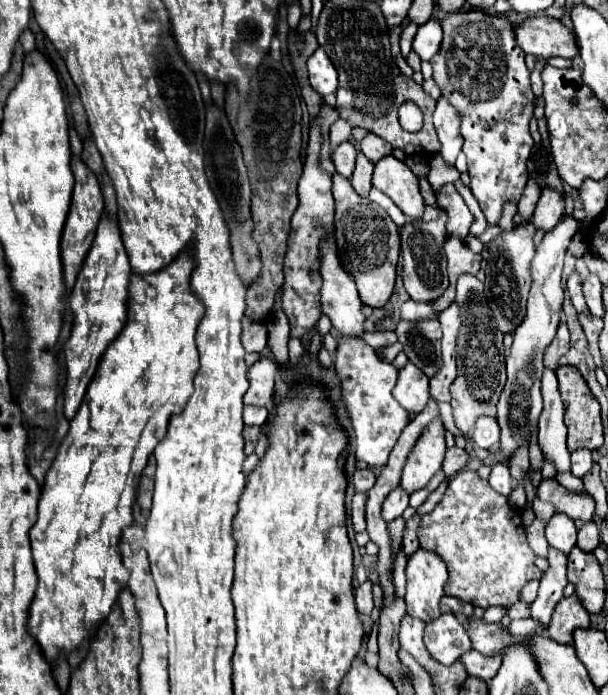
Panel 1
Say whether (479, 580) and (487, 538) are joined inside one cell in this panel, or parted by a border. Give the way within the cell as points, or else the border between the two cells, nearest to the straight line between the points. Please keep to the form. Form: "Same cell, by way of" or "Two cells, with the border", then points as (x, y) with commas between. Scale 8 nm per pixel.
Same cell, by way of (488, 559)

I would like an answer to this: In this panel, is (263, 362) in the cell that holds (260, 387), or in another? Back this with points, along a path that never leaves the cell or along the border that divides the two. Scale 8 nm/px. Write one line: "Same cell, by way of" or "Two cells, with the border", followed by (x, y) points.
Same cell, by way of (260, 375)

